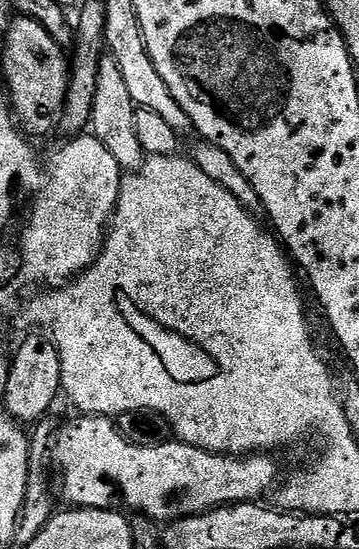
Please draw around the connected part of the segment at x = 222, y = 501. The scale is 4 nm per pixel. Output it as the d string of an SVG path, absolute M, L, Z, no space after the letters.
M83 414L82 419L74 419L71 423L66 423L57 428L56 434L52 439L52 463L58 466L58 471L62 474L62 491L60 487L60 495L67 499L71 508L75 507L95 507L96 509L104 509L105 511L122 511L125 509L130 513L141 513L148 518L153 519L159 525L169 524L176 519L183 519L189 515L202 515L206 511L211 511L213 507L224 507L232 503L252 503L261 500L262 494L273 488L279 482L278 467L270 460L271 456L266 453L251 453L244 456L236 455L218 455L214 451L205 451L199 447L193 447L181 441L171 441L169 443L161 443L160 445L152 445L151 447L138 447L135 443L130 443L122 436L118 429L118 424L113 418L105 415Z

